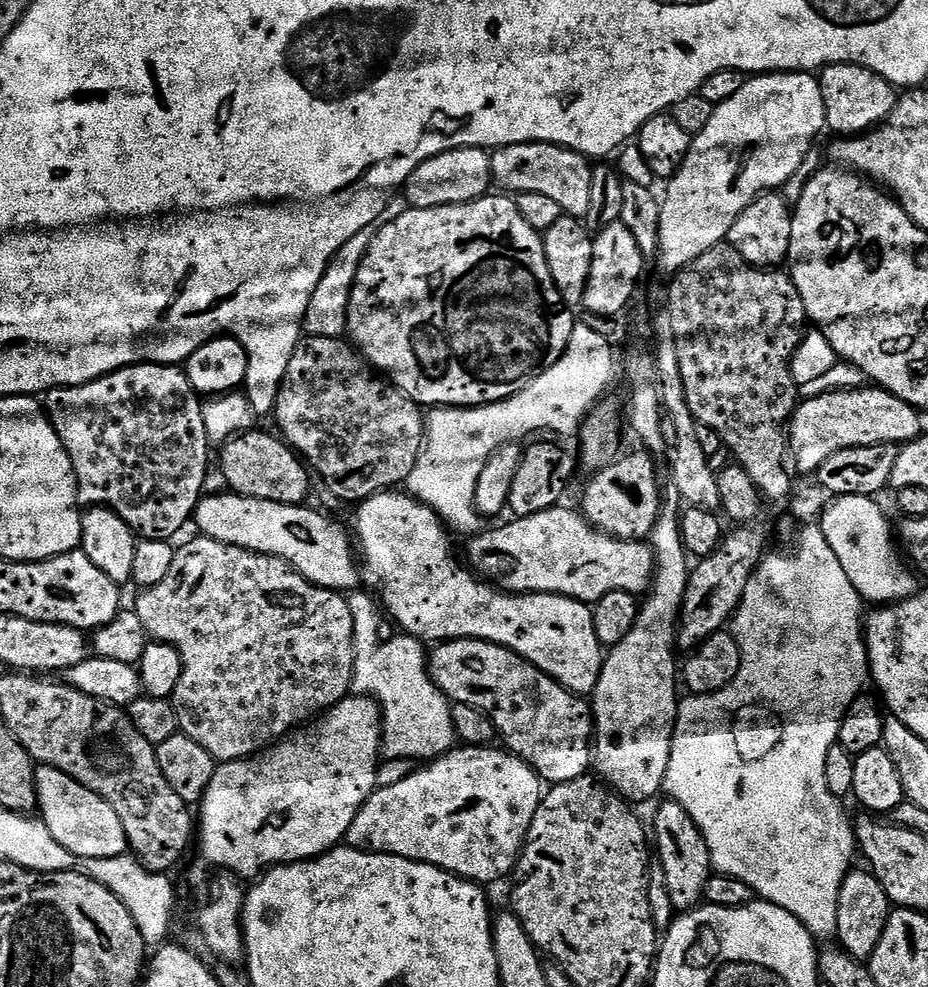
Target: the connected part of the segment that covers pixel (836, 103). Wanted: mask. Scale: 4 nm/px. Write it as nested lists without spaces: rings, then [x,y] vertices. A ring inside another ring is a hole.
[[[831,64],[819,73],[824,118],[840,138],[851,138],[879,128],[896,109],[898,92],[887,80],[857,64]]]

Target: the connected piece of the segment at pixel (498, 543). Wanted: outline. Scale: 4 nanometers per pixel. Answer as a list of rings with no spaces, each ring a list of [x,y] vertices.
[[[564,507],[509,519],[509,524],[493,532],[481,531],[467,541],[467,563],[481,577],[495,581],[503,591],[549,592],[552,596],[582,600],[589,606],[611,592],[644,594],[652,588],[654,553],[647,543],[620,540],[598,532],[579,511],[571,512]]]

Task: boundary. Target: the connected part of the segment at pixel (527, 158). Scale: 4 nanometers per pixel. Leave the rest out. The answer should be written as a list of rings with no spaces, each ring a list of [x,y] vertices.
[[[515,144],[505,148],[497,148],[491,153],[492,178],[497,185],[501,184],[503,191],[508,194],[522,192],[537,192],[546,194],[546,198],[554,198],[558,206],[562,206],[565,214],[584,218],[590,210],[591,184],[593,165],[589,157],[583,156],[569,148],[559,148],[556,144]]]

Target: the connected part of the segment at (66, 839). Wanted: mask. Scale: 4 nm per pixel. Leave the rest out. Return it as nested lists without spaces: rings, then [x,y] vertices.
[[[47,766],[36,770],[36,801],[38,816],[45,826],[70,850],[70,854],[82,858],[114,858],[129,851],[126,830],[122,830],[122,818],[98,794],[86,790],[70,774]]]

